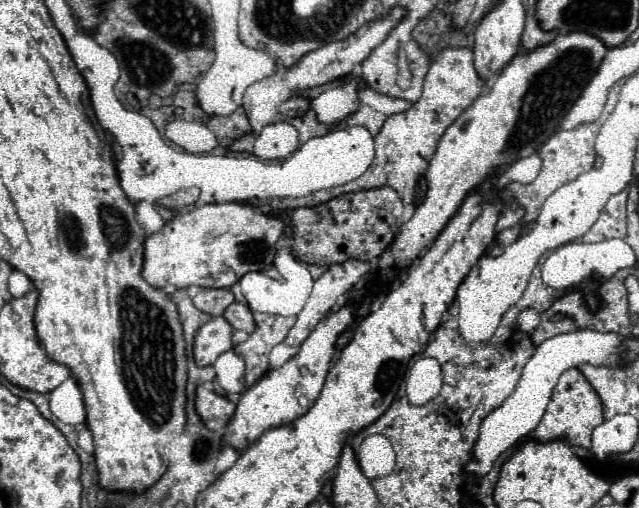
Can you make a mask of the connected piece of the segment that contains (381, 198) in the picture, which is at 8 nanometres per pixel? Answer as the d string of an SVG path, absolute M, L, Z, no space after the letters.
M373 188L343 194L339 198L329 200L317 208L297 208L291 212L291 222L297 228L295 238L283 236L279 240L279 248L289 248L297 260L315 264L315 266L333 266L343 264L345 260L363 260L377 266L383 252L393 244L395 234L401 228L402 221L409 221L414 212L415 205L404 207L399 194L393 188Z

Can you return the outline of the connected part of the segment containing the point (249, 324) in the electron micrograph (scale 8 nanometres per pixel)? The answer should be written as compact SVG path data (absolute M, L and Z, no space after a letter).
M233 302L227 310L225 310L225 318L231 322L231 326L235 330L245 330L245 332L253 332L255 330L255 318L251 314L251 310L245 304Z

